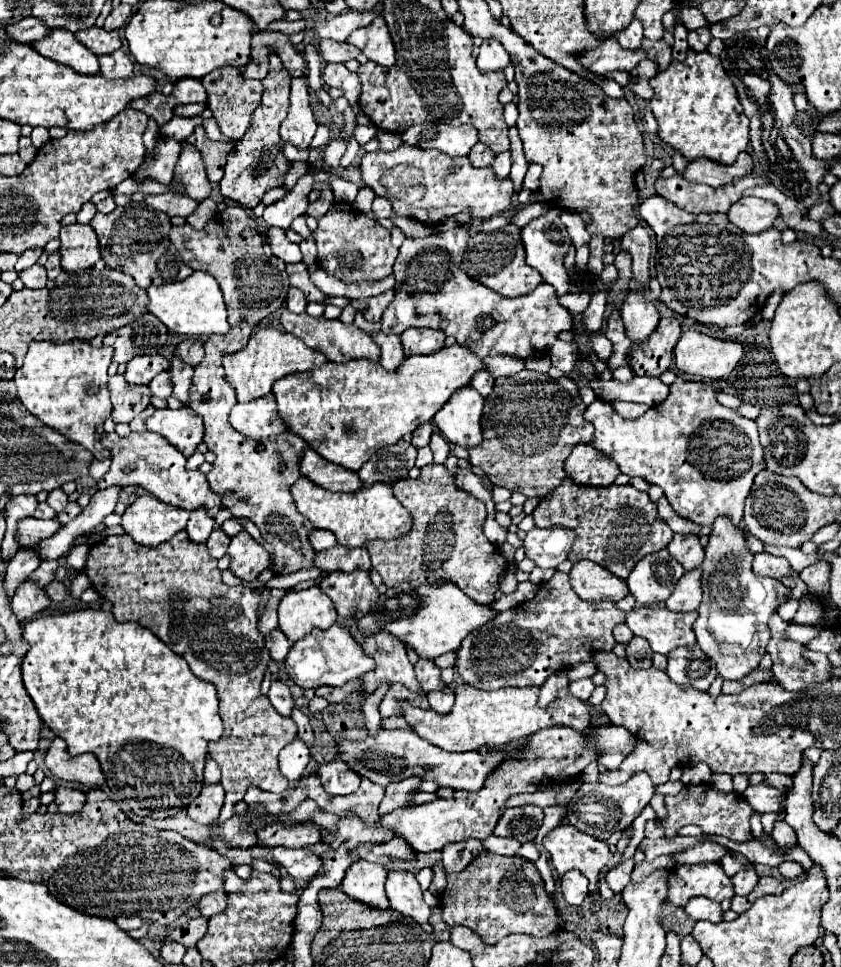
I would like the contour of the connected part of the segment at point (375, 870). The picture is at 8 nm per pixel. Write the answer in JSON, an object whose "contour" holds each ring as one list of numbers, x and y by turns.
{"contour":[[357,860,345,872,341,890,355,900,363,900,369,906,389,908,389,900,385,894,385,878,387,870,381,864]]}

